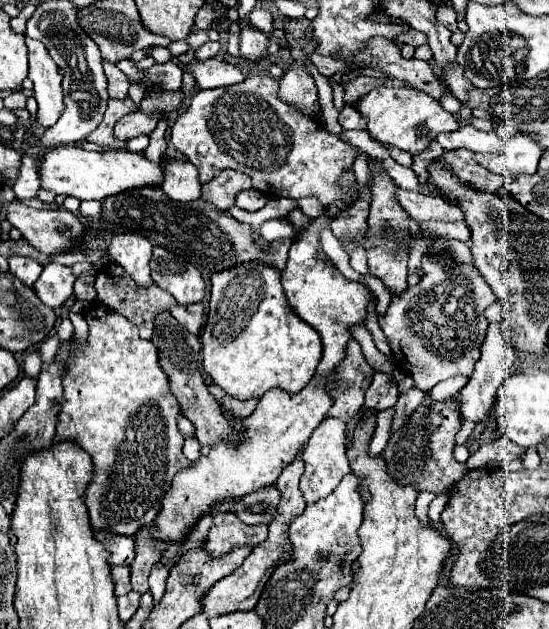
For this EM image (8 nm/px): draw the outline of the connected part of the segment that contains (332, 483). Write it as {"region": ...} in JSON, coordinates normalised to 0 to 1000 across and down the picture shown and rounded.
{"region":[[[608,663],[590,666],[568,688],[550,720],[550,733],[554,733],[554,752],[546,758],[546,781],[557,803],[568,803],[579,793],[601,787],[616,774],[616,765],[623,765],[630,752],[638,752],[638,739],[630,730],[630,672]]]}

